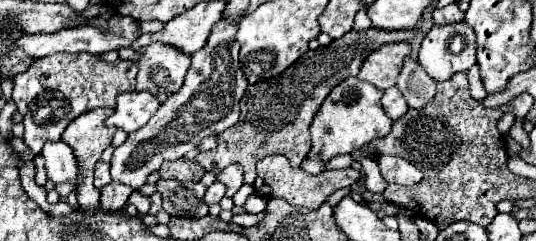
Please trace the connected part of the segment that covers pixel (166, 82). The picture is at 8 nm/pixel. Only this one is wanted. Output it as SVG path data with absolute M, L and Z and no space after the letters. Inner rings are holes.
M152 43L142 51L124 47L118 53L120 59L130 59L138 67L136 91L150 91L160 103L182 87L190 67L190 55L168 43Z

